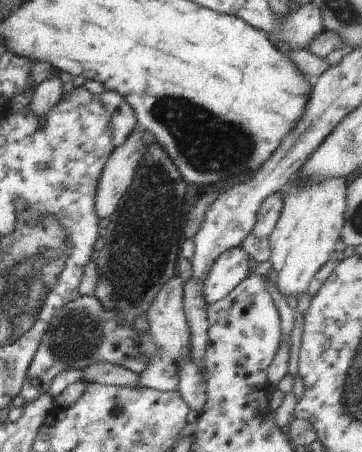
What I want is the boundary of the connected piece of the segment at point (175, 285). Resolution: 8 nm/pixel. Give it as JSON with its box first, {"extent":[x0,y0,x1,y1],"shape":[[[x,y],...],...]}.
{"extent":[139,274,190,391],"shape":[[[177,274],[174,275],[155,296],[150,308],[145,312],[149,320],[149,333],[155,340],[159,351],[156,356],[147,361],[146,371],[140,373],[139,384],[142,387],[156,389],[157,391],[175,391],[179,385],[177,374],[177,362],[182,357],[190,354],[189,336],[190,331],[184,314],[183,307],[183,285],[184,280]]]}

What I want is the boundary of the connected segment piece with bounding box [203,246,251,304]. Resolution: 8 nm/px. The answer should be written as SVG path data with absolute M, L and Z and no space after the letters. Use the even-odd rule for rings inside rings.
M241 246L231 248L217 258L203 286L207 304L222 300L249 275L250 259L249 254Z

